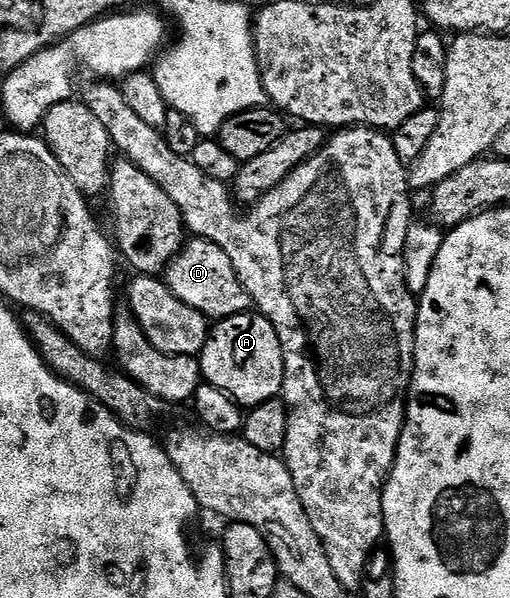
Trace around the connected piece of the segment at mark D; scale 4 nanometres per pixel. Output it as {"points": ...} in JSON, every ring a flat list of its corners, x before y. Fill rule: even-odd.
{"points":[[190,239,182,247,181,253,169,263,163,273,163,279,175,294,175,298,179,298,179,302,191,306,214,321,220,322,229,316,250,311,249,295,242,286,241,279,235,274,231,258,227,258,227,254,209,240]]}

